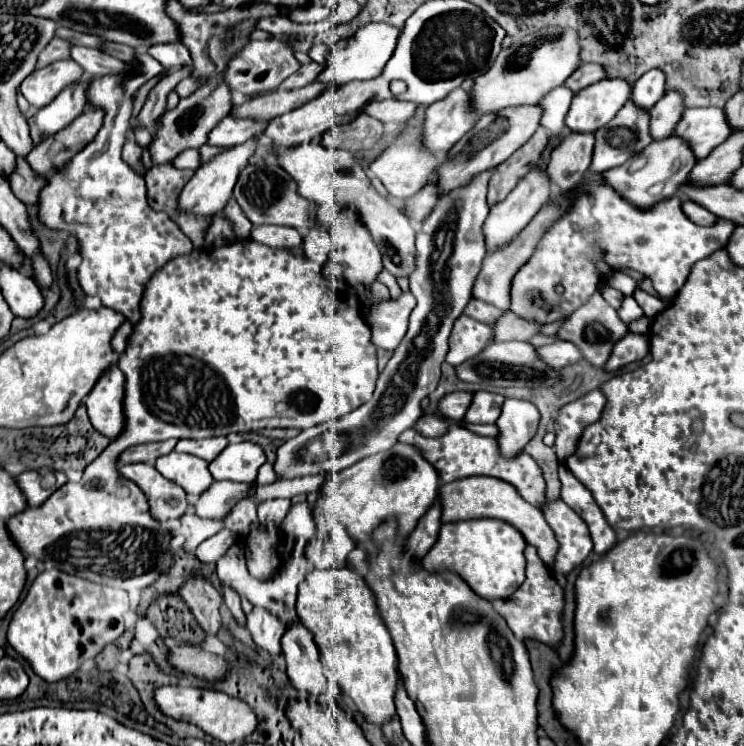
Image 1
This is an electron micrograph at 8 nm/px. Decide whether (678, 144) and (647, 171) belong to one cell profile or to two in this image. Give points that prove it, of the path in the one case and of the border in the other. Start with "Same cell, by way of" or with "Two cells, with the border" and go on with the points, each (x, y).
Same cell, by way of (665, 161)

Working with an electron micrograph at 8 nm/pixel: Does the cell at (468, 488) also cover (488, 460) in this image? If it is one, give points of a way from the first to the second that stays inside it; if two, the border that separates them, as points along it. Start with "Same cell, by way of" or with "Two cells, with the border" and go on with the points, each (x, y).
Two cells, with the border (442, 484), (456, 482), (456, 480), (472, 476), (491, 476), (509, 482), (513, 487), (516, 487), (516, 490), (518, 490), (524, 500), (539, 507)

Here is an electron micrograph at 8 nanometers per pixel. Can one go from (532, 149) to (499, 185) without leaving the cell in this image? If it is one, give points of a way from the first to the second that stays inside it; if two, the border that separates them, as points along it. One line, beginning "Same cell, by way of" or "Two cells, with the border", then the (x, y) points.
Same cell, by way of (515, 169)

